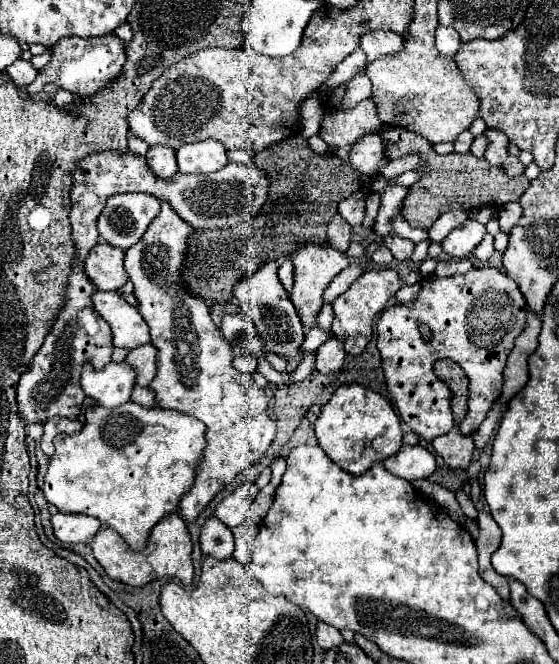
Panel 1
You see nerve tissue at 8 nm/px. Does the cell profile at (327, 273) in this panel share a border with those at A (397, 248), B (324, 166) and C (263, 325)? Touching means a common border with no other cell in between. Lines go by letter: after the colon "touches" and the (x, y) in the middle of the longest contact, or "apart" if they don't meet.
A: apart
B: touches (307, 243)
C: touches (296, 312)

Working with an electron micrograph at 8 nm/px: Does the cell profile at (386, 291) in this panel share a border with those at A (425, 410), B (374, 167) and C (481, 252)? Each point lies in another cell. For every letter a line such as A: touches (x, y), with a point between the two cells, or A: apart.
A: touches (381, 312)
B: apart
C: apart

